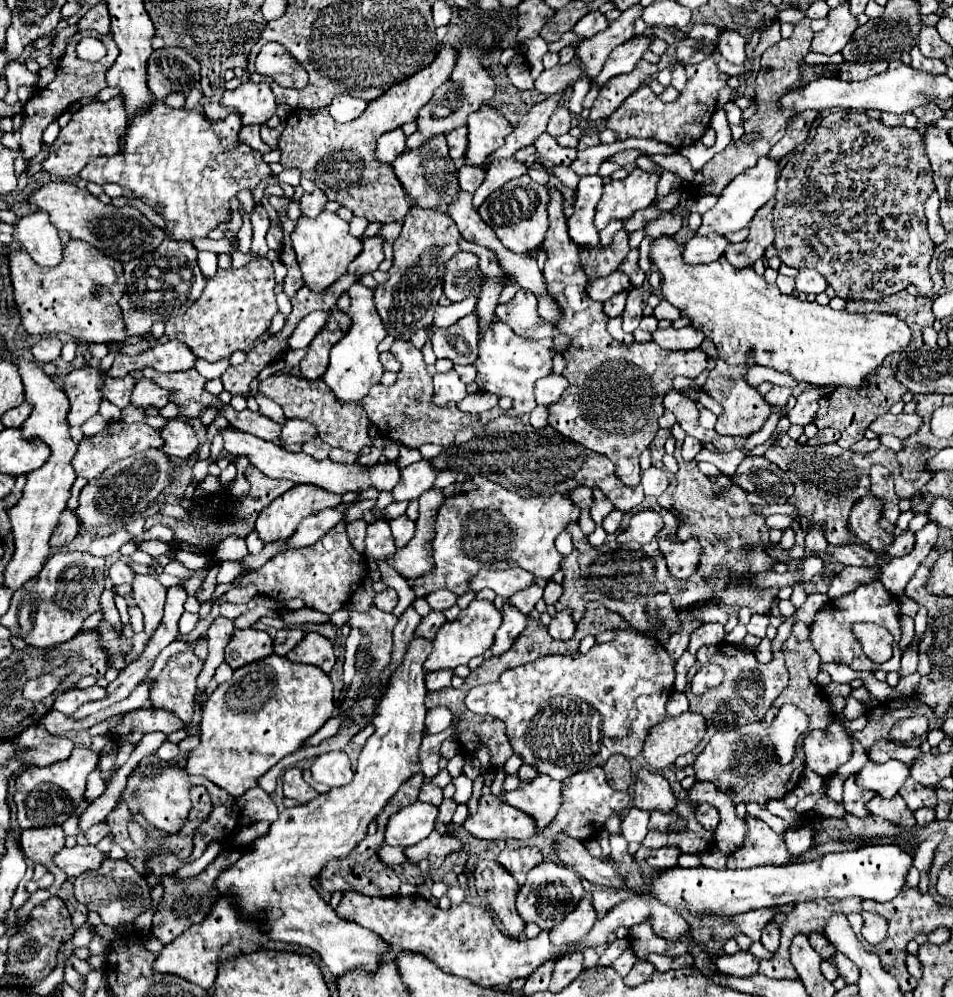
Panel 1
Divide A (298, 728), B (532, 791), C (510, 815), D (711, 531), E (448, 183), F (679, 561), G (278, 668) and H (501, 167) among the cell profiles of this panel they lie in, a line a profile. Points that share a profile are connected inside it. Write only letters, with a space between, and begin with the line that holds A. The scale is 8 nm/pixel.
A G
B
C
D
E
F
H

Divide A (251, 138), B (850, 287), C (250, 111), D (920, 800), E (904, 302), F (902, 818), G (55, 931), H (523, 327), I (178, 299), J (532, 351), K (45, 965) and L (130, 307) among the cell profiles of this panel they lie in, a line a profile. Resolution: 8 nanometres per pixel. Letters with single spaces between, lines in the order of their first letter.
A
B
C
D
E
F
G K
H
I L
J

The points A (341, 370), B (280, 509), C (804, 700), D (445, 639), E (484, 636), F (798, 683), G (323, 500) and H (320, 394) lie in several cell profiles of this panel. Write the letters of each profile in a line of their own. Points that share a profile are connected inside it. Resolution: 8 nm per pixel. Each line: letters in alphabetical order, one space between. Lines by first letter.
A
B G
C F
D E
H

